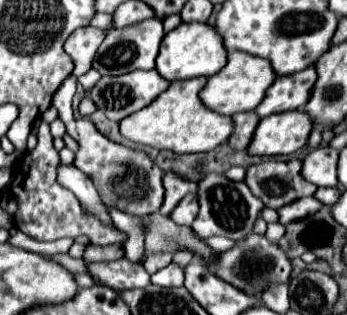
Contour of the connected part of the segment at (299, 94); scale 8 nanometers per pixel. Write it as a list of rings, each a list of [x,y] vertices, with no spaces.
[[[309,66],[301,72],[295,72],[293,76],[279,76],[275,84],[267,90],[265,100],[255,108],[255,112],[265,118],[271,114],[297,110],[303,108],[311,96],[311,88],[317,80],[315,66]]]

